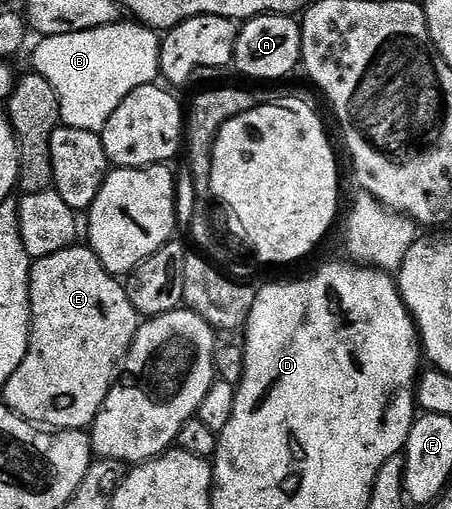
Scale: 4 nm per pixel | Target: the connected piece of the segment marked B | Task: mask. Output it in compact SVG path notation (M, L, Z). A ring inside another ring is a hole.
M135 22L111 24L89 32L46 36L39 41L32 60L35 71L46 77L58 94L60 119L69 128L101 133L114 110L134 90L160 76L160 41L157 33ZM107 52L133 52L136 69L108 80Z

